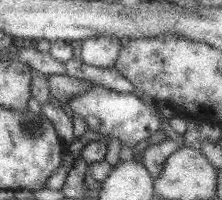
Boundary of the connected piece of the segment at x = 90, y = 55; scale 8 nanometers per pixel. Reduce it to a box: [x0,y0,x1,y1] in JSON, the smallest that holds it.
[80,37,120,68]

